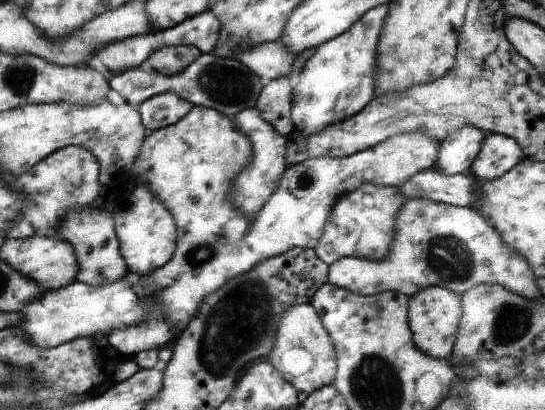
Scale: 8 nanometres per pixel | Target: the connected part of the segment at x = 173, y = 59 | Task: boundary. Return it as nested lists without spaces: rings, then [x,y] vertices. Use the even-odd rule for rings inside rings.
[[[178,45],[155,50],[154,54],[147,59],[154,71],[164,76],[174,76],[195,63],[201,54],[200,50],[194,46]]]

